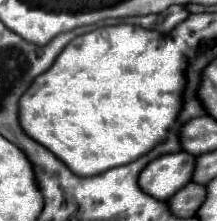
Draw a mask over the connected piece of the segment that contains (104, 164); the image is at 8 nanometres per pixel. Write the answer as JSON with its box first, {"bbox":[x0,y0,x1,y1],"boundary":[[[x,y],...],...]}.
{"bbox":[20,25,186,177],"boundary":[[[112,25],[112,27],[100,27],[94,29],[90,33],[84,33],[80,37],[76,37],[72,43],[68,43],[64,47],[64,51],[58,55],[58,59],[54,61],[54,65],[46,71],[40,73],[32,85],[24,91],[24,97],[20,97],[20,127],[24,129],[24,133],[34,139],[36,143],[42,143],[46,149],[50,149],[62,163],[66,163],[66,167],[82,177],[92,177],[92,175],[100,175],[112,167],[120,167],[126,165],[134,159],[138,159],[140,155],[144,155],[146,151],[150,151],[158,141],[162,141],[168,133],[168,127],[172,125],[172,121],[178,117],[180,109],[182,109],[182,89],[184,89],[184,69],[186,69],[186,59],[182,55],[176,57],[168,57],[164,53],[164,35],[158,31],[148,31],[142,27],[134,27],[134,25]]]}

